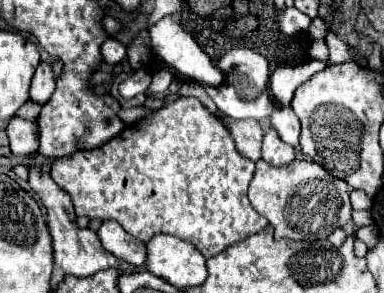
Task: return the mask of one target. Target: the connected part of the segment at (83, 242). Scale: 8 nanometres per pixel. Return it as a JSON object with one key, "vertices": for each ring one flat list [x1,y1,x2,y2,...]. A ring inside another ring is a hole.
{"vertices":[[31,166,29,167,28,183,32,187,32,191,40,197,42,205,48,209,48,227,50,227,50,235,52,235,52,243,54,243,54,263,60,265,66,275,86,277,86,275,98,273,100,269,110,269,110,267,118,269,122,275,134,275,138,271,134,265,130,265,126,261,122,263,122,259,114,257,112,253,106,253,106,249,102,247,102,243,94,231,82,231,76,225,76,215,70,205,68,193,50,179,49,173,42,173,39,167]]}

